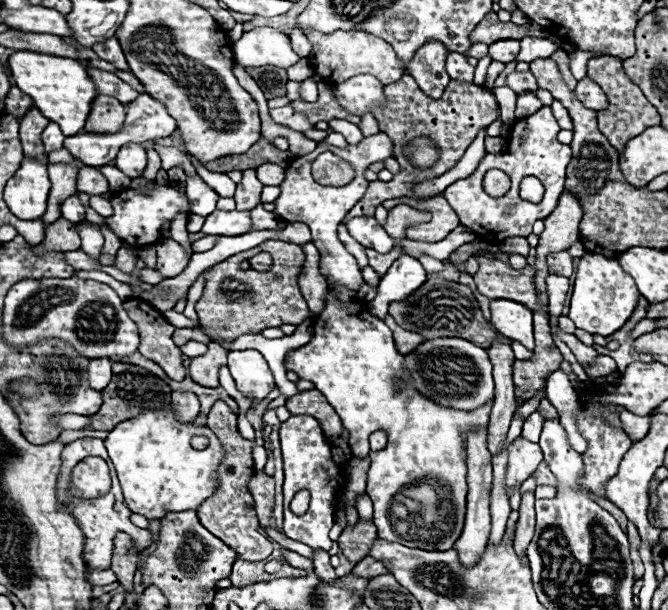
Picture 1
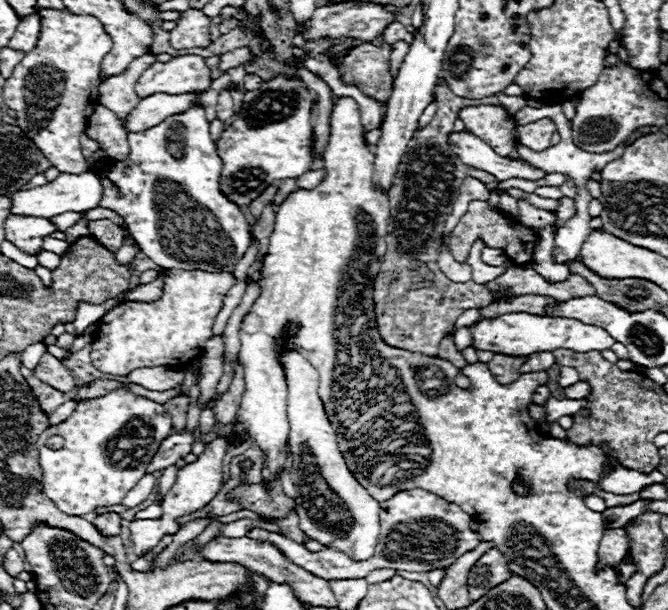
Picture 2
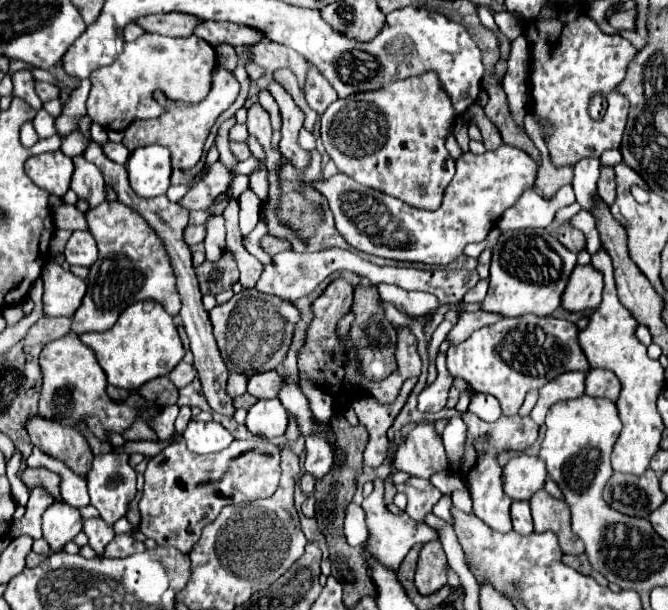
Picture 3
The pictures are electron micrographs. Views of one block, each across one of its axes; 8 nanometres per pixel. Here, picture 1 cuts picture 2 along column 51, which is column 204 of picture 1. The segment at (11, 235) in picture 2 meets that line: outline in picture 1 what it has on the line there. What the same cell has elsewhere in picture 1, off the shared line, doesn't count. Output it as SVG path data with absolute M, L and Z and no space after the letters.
M216 210L210 214L202 226L204 234L218 234L218 236L240 236L250 232L252 228L250 216L244 212L222 212Z

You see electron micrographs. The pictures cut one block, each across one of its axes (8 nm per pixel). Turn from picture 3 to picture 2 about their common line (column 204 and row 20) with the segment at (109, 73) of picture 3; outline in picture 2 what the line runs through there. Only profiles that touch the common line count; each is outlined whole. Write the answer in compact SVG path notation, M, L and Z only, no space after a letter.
M38 10L40 14L40 40L36 48L26 54L26 58L16 66L14 74L2 86L6 92L6 106L16 112L16 126L36 142L44 156L60 170L68 174L82 174L88 170L86 158L80 150L80 134L88 128L90 116L98 104L100 86L100 62L104 54L112 48L110 36L104 32L102 24L92 16L74 16L68 10Z

